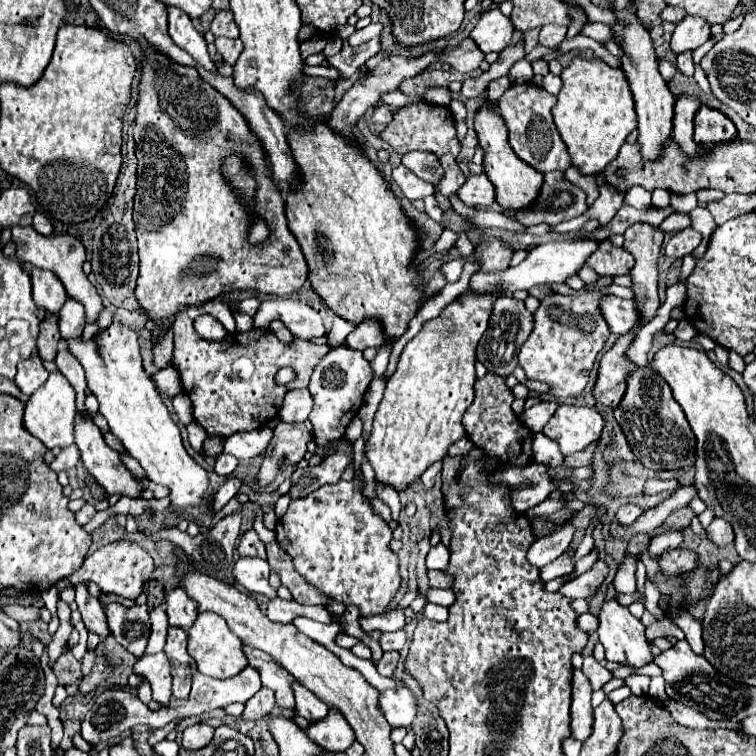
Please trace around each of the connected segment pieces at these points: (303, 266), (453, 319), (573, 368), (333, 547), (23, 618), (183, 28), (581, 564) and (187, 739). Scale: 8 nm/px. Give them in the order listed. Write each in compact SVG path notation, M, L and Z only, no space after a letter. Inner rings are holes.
M147 48L143 52L133 136L137 154L137 192L133 220L141 266L135 294L149 318L159 320L163 328L169 328L173 314L183 304L197 306L231 290L257 290L261 294L283 298L303 286L307 278L307 260L299 248L297 238L287 228L285 200L281 192L273 188L273 180L269 182L269 170L265 168L265 156L261 156L261 144L257 144L257 138L253 132L249 132L245 118L229 104L229 100L225 100L225 96L221 96L221 92L205 82L195 68L179 66L155 48ZM231 152L241 152L259 172L257 194L261 216L269 220L271 236L265 240L265 244L257 244L257 248L245 240L249 218L221 176L221 160Z
M469 290L463 292L463 294L461 294L459 298L455 298L451 304L447 304L447 306L441 310L441 314L439 314L437 318L427 320L427 322L423 324L423 330L403 348L401 358L399 358L399 364L397 364L397 370L395 370L395 374L387 380L385 396L383 396L383 400L381 400L381 404L379 404L379 410L377 410L377 414L375 414L375 422L373 422L371 436L365 444L366 456L371 466L373 466L373 470L375 470L375 476L377 476L381 482L395 486L397 490L407 488L407 486L409 486L413 480L417 480L433 462L443 460L447 448L449 448L453 442L457 442L459 438L465 436L465 428L463 428L461 418L463 418L465 410L471 406L473 398L475 398L475 388L473 388L473 384L475 384L475 348L477 348L481 336L485 334L485 328L489 326L489 318L491 318L491 314L493 314L493 304L499 300L499 296L501 296L499 292L495 292L495 294L491 294L491 292L487 292L487 294L477 294L477 292L469 292Z
M589 292L587 296L551 294L541 300L539 310L535 312L533 332L519 352L519 366L523 368L527 380L545 382L549 392L557 398L569 398L583 392L589 382L595 356L609 336L609 328L601 312L597 312L599 298L601 294Z
M339 480L331 486L319 488L307 498L293 500L285 516L277 520L275 534L281 548L285 548L291 554L295 570L305 578L307 584L319 588L327 598L335 602L341 602L345 606L357 606L363 618L385 614L393 596L399 592L399 556L389 548L389 542L393 540L393 530L373 510L371 502L353 482Z
M1 606L1 610L15 618L17 622L29 622L29 620L37 620L39 618L39 610L35 606Z
M173 6L169 8L169 36L181 50L191 54L193 60L201 68L205 68L207 72L219 74L217 66L213 64L213 60L207 52L205 38L195 30L191 18L185 12L181 12L181 8L173 8Z
M594 548L588 555L584 556L579 560L579 562L575 565L574 570L571 574L574 578L579 577L593 566L593 564L597 561L597 548Z
M203 722L193 724L183 730L183 746L189 750L201 750L213 740L213 732L215 728L209 724L203 724Z

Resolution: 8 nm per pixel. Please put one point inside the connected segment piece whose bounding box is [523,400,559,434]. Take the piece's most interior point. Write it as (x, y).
(535, 418)

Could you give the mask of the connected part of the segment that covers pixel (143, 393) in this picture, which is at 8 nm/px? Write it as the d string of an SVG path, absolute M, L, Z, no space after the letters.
M111 324L101 336L87 342L67 342L69 352L81 362L87 376L87 386L99 400L99 412L107 418L111 432L123 442L125 450L141 464L147 478L171 490L169 500L177 510L201 506L209 488L207 470L201 468L185 450L181 432L171 420L159 392L141 366L137 332L123 324Z

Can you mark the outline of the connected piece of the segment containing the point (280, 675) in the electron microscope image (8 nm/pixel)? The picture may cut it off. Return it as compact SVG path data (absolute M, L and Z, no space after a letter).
M245 648L243 652L249 658L249 666L257 668L261 674L261 682L265 688L275 692L277 706L281 710L295 710L295 694L293 694L293 684L297 682L295 676L291 676L281 664L277 664L269 654L255 650L255 648Z

